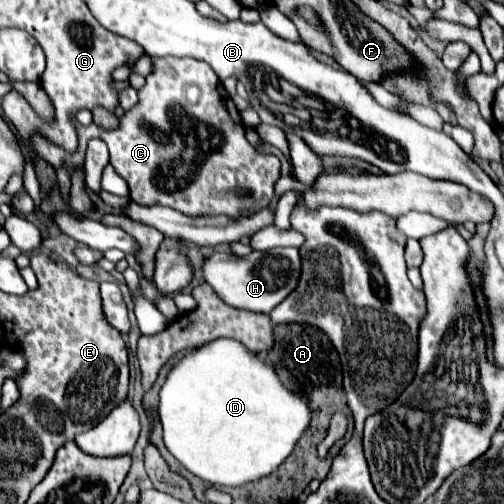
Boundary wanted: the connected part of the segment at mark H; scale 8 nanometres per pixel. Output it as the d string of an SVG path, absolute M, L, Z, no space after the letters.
M273 247L269 251L253 251L247 257L235 257L229 253L213 253L203 265L205 281L215 287L225 303L237 309L271 313L293 291L301 277L301 257L295 247Z

